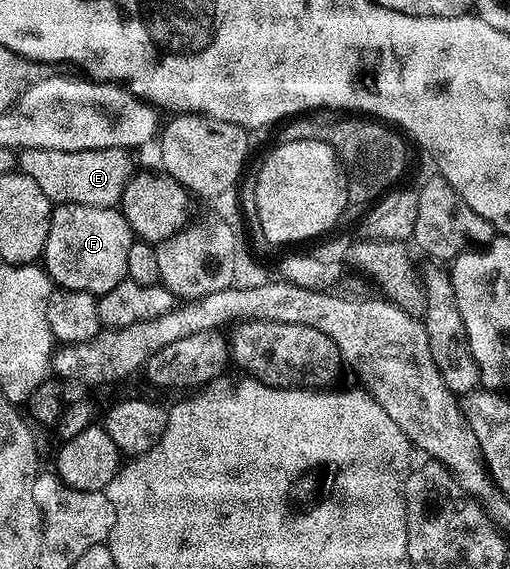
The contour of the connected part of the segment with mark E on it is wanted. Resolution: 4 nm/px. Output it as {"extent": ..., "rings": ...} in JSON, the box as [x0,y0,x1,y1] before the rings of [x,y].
{"extent":[17,148,133,207],"rings":[[[22,148],[17,155],[17,167],[22,174],[33,177],[33,181],[51,199],[52,204],[80,203],[94,207],[115,207],[123,198],[123,190],[133,174],[130,154],[121,149],[104,151],[62,151],[61,149]]]}

